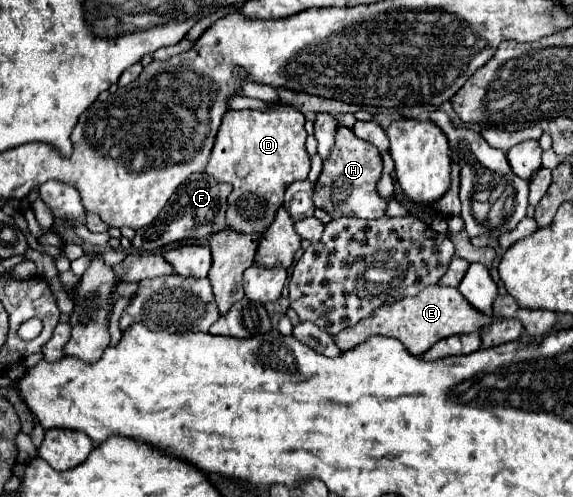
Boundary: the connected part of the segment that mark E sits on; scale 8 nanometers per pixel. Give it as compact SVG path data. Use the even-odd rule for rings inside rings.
M429 285L415 297L405 297L401 301L379 307L371 317L359 321L355 327L341 331L335 337L335 343L341 351L349 351L361 345L371 335L387 335L399 339L411 355L423 355L431 345L435 345L443 337L449 337L453 333L473 333L481 327L487 327L491 321L493 317L487 317L485 313L471 307L471 303L457 289Z

